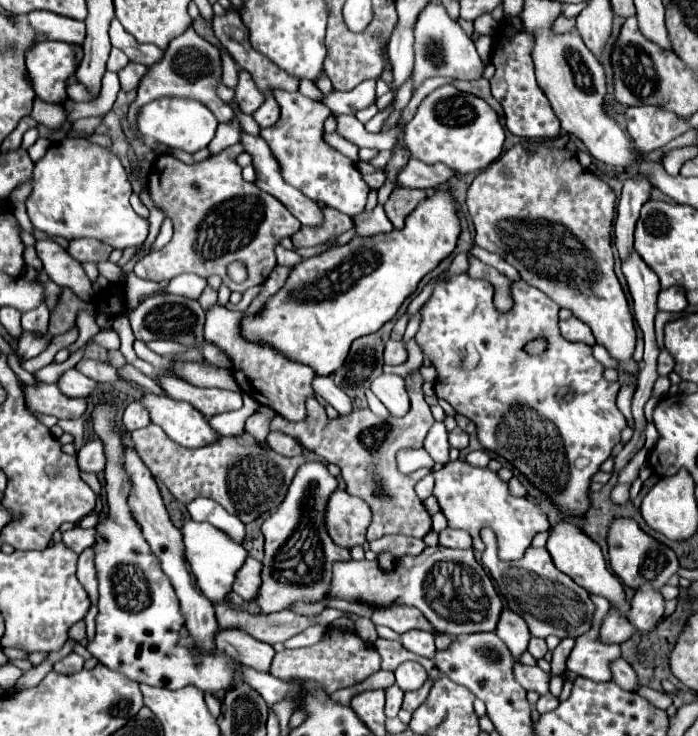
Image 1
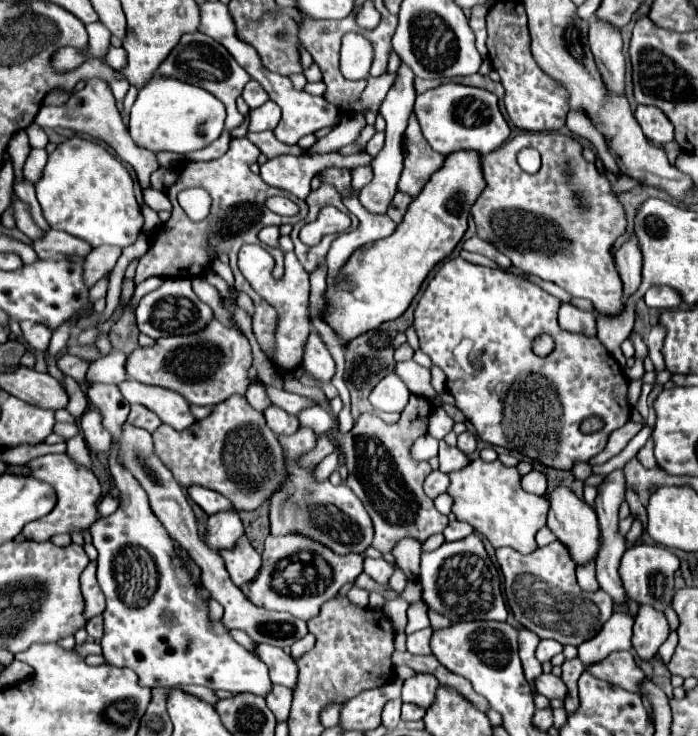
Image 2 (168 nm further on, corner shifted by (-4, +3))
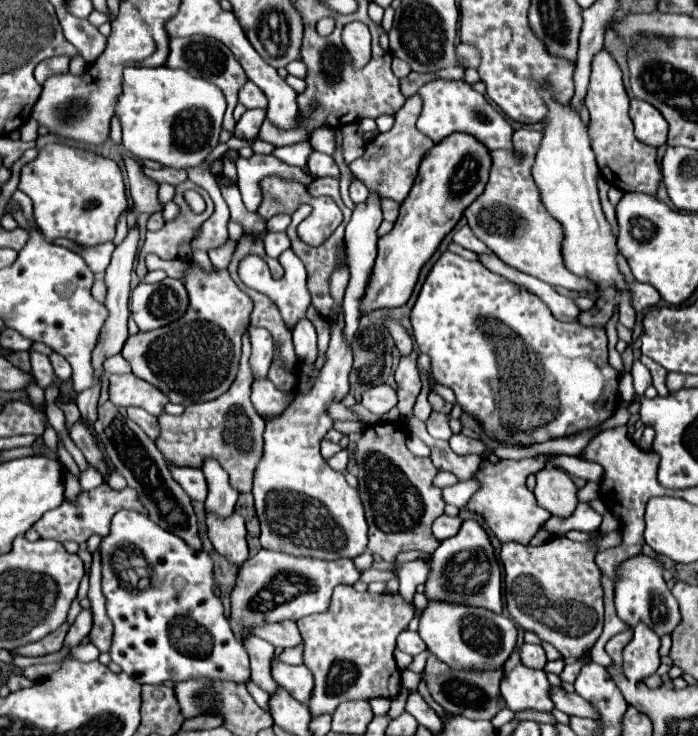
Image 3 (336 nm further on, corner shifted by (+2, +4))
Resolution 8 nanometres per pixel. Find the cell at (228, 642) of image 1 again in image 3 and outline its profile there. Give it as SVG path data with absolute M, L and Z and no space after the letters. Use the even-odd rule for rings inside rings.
M272 662L272 678L284 686L298 702L308 704L314 688L314 678L312 672L300 664L300 666L288 666L282 662Z

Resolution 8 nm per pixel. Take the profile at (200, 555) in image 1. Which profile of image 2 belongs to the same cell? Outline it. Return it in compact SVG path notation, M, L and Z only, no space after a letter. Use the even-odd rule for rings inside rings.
M236 511L216 513L216 515L208 517L204 541L216 553L220 553L222 549L232 549L232 545L242 535L244 535L244 529L242 529L242 521L240 521L240 517L238 517Z

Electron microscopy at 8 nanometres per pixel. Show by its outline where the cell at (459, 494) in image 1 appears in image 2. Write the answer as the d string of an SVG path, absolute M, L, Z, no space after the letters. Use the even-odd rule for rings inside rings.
M482 459L470 461L466 469L448 475L450 485L446 493L452 497L452 513L458 521L470 523L476 533L484 535L492 547L512 547L518 553L532 553L538 545L534 535L546 525L548 499L530 495L520 487L520 475L516 467L504 467L500 461L486 463Z

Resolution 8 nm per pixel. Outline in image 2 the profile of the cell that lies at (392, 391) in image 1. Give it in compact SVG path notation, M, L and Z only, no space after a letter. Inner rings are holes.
M390 373L372 389L370 403L378 411L398 411L398 413L402 413L402 409L408 403L408 397L410 397L410 391L404 385L404 381L396 373Z

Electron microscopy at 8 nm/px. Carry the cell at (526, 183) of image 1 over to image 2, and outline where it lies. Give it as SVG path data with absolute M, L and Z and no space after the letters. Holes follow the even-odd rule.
M560 133L516 135L500 149L482 157L482 173L486 187L472 205L478 237L502 251L516 269L538 275L544 281L552 281L572 297L592 301L596 313L612 317L624 311L626 301L622 297L622 279L618 277L610 249L614 241L626 231L626 213L606 175L602 175L594 163L588 163L582 157L582 145L576 139ZM526 147L538 149L542 155L542 167L534 175L522 171L516 161L516 155Z

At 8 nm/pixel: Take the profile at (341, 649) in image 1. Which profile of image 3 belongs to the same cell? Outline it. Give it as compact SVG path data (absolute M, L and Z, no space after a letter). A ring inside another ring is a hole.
M338 586L328 612L298 620L304 640L304 664L314 674L314 692L308 702L312 716L334 712L348 700L396 698L400 692L400 668L394 660L394 642L414 616L414 604L404 600L400 592L372 594L356 592L352 586Z

